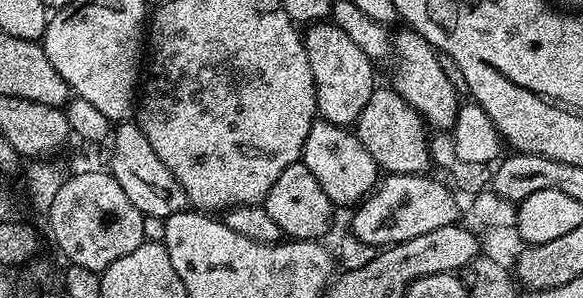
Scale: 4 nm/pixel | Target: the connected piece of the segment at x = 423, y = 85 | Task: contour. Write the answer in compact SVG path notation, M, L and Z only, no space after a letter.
M401 27L398 33L392 34L394 90L374 88L371 99L367 99L367 107L363 107L355 126L359 143L367 147L378 170L386 174L424 174L429 165L429 137L425 134L425 121L445 131L452 130L453 124L457 122L457 89L453 86L448 71L441 66L440 60L442 58L437 50L414 29Z

